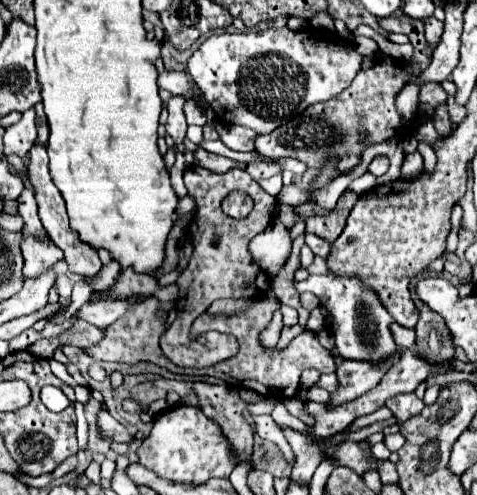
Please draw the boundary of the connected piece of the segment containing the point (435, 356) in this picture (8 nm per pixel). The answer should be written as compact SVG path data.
M411 290L415 306L419 308L419 322L415 326L417 330L417 352L419 358L431 364L443 364L443 360L451 358L455 354L455 344L451 340L451 332L447 332L447 324L443 318L433 312L419 296L415 290Z

